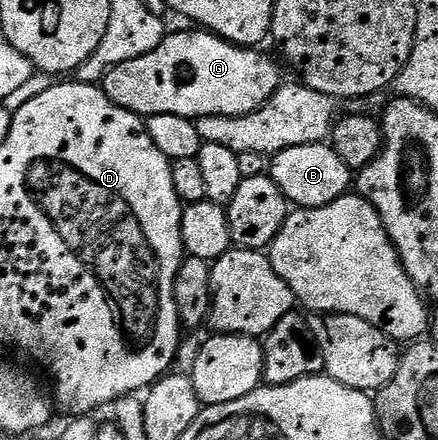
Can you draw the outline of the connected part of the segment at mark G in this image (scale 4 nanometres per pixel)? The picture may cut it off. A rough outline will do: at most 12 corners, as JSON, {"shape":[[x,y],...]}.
{"shape":[[209,30],[171,31],[107,68],[116,106],[143,118],[252,114],[277,62]]}

